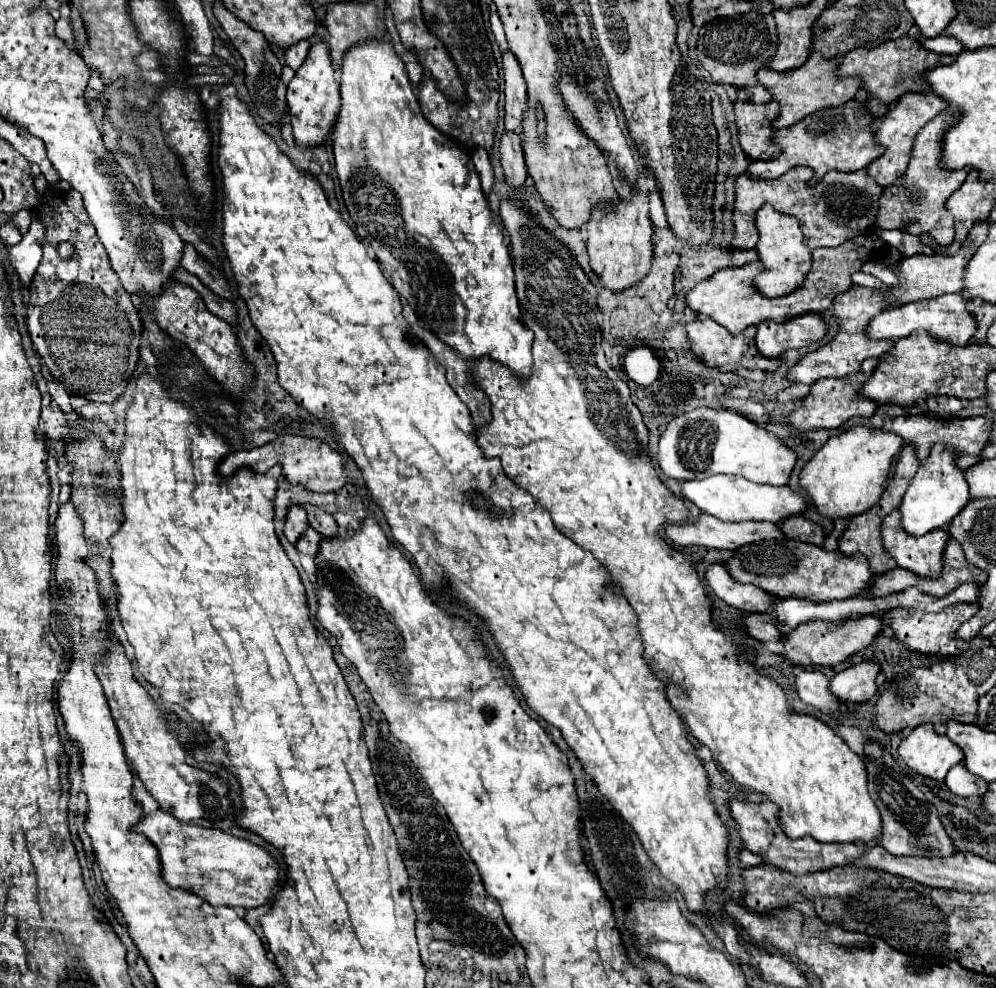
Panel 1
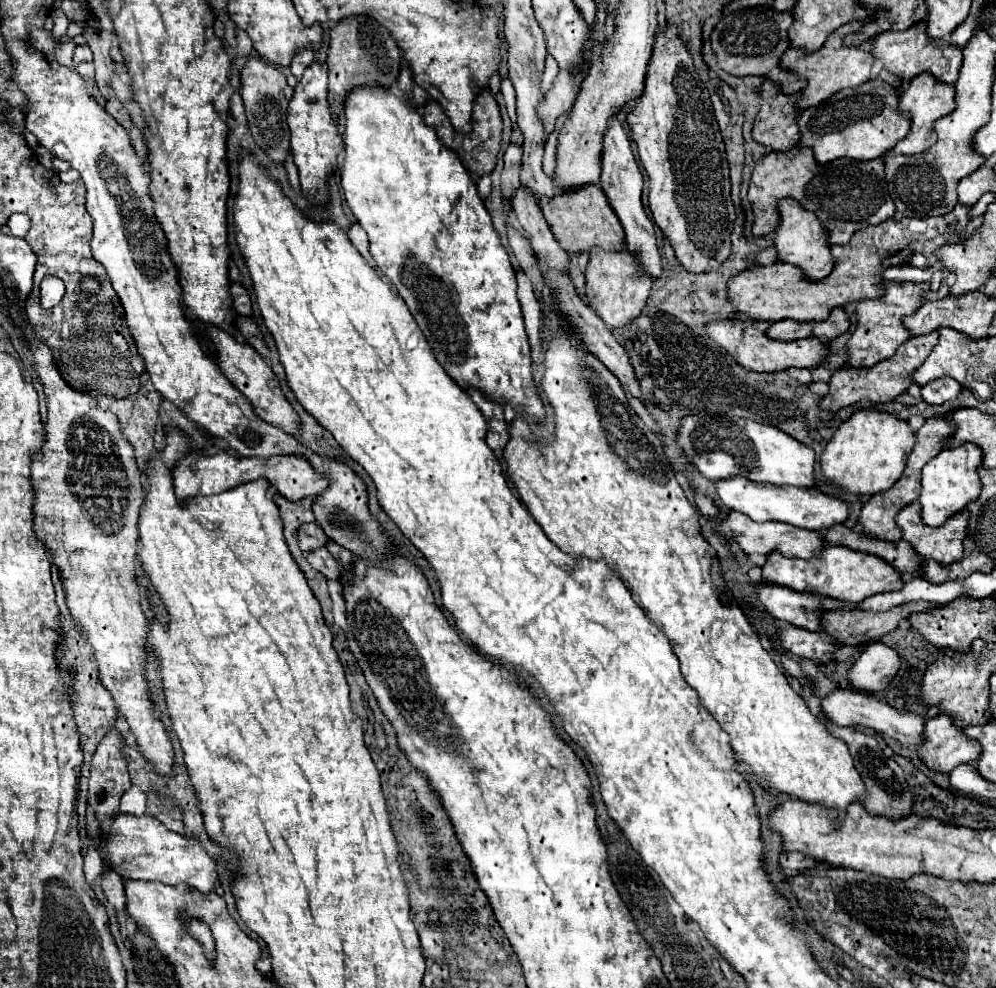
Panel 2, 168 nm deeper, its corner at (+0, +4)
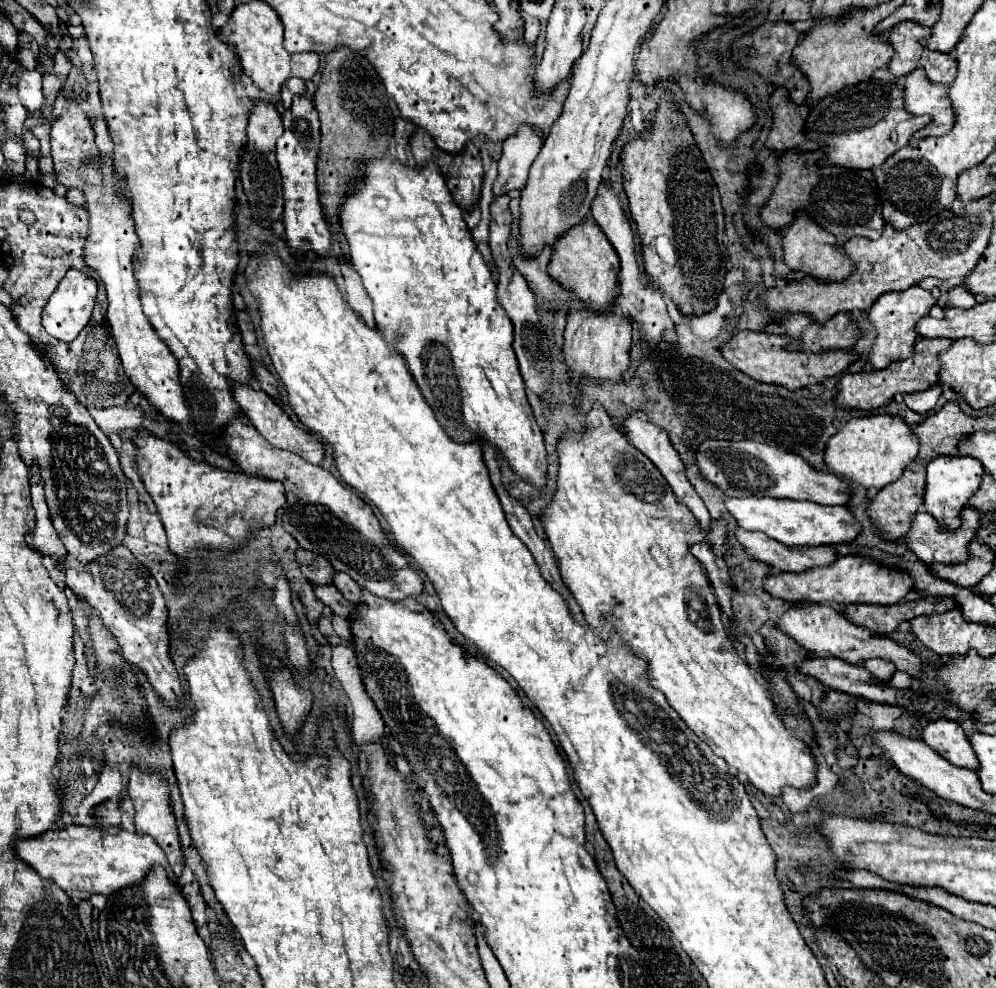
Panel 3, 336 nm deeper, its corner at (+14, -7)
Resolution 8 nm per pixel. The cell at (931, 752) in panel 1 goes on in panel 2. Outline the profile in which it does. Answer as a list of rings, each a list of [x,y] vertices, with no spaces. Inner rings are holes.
[[[940,714],[926,720],[924,738],[926,740],[920,744],[916,754],[928,768],[936,772],[950,772],[960,764],[978,760],[978,742],[966,738],[962,734],[962,728],[952,724],[950,714]]]

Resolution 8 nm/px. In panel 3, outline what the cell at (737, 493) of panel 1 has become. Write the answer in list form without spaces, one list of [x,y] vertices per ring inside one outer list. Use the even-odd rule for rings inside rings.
[[[746,497],[724,499],[726,509],[738,521],[738,527],[746,531],[762,531],[768,537],[784,545],[838,545],[850,543],[856,533],[860,533],[860,523],[848,513],[842,505],[818,505],[810,501],[792,501],[792,499],[772,499],[772,497]]]

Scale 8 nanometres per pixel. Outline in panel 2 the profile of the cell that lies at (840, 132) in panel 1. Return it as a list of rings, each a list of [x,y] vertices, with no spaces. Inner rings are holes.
[[[880,78],[868,80],[856,88],[840,90],[818,106],[802,110],[798,116],[798,126],[802,132],[800,146],[812,148],[820,164],[836,158],[880,158],[910,132],[910,118],[898,112],[898,102],[900,94]]]

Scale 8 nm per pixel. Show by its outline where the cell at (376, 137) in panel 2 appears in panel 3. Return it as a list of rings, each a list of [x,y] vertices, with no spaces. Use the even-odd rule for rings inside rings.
[[[386,153],[386,157],[382,159],[364,159],[358,165],[360,173],[354,177],[354,181],[350,181],[348,185],[348,193],[344,197],[344,203],[340,207],[340,225],[342,225],[342,233],[350,243],[350,255],[352,255],[352,263],[354,269],[358,271],[358,275],[362,277],[362,283],[368,291],[368,295],[374,301],[374,317],[376,317],[376,325],[382,329],[384,337],[388,337],[388,341],[394,341],[394,335],[400,335],[398,341],[394,341],[398,353],[404,355],[410,373],[414,375],[416,383],[420,385],[426,401],[432,405],[440,425],[444,427],[444,431],[460,443],[468,443],[468,441],[478,441],[484,439],[496,447],[500,447],[500,451],[504,453],[504,457],[508,459],[510,467],[524,479],[528,479],[530,483],[534,483],[536,487],[542,487],[546,481],[546,449],[544,449],[544,439],[542,439],[542,431],[534,419],[532,407],[526,399],[524,393],[524,379],[518,371],[518,361],[512,349],[512,323],[510,317],[504,313],[504,309],[498,303],[496,297],[496,281],[492,277],[492,271],[488,269],[482,253],[476,249],[476,243],[470,235],[470,229],[466,227],[464,221],[464,211],[454,203],[440,171],[436,169],[434,163],[426,163],[424,167],[410,167],[400,163],[398,159],[394,159],[390,153]]]

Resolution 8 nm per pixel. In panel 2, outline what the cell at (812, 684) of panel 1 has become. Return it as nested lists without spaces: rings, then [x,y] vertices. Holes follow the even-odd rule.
[[[834,690],[826,698],[822,698],[822,712],[834,724],[840,724],[840,726],[868,726],[868,728],[874,728],[878,734],[894,738],[902,746],[918,748],[924,740],[924,722],[926,722],[924,716],[920,716],[916,712],[906,712],[906,710],[900,712],[894,706],[888,706],[882,700],[876,700],[870,694],[852,692],[852,690]]]

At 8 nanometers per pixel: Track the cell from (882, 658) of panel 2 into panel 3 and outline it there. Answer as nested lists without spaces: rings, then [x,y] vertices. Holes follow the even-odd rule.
[[[866,659],[864,669],[872,675],[872,681],[890,681],[892,675],[896,673],[896,667],[890,661],[884,659]]]

